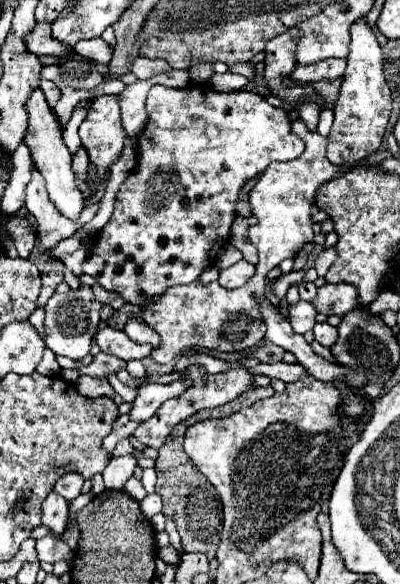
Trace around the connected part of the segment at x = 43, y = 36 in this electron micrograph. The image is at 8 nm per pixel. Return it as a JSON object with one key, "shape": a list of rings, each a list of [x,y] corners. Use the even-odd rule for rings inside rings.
{"shape":[[[36,23],[34,31],[30,33],[30,37],[26,37],[28,41],[28,49],[38,55],[50,55],[50,57],[66,57],[66,55],[72,55],[74,49],[70,45],[62,45],[60,41],[56,41],[52,37],[52,29],[50,25],[42,25],[42,23]]]}

